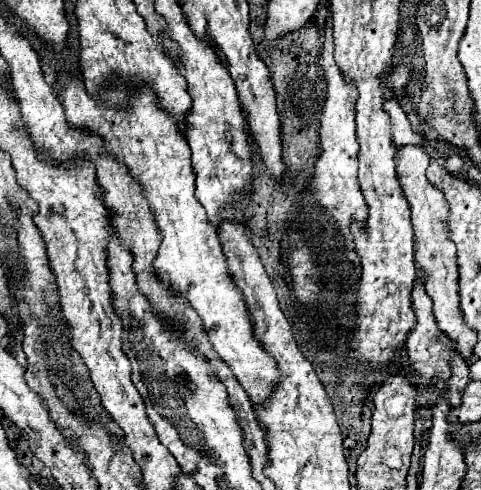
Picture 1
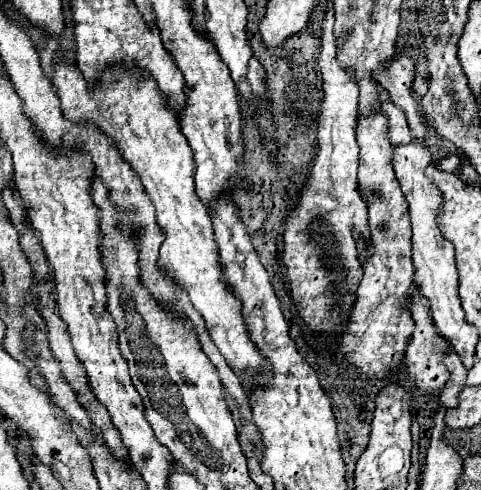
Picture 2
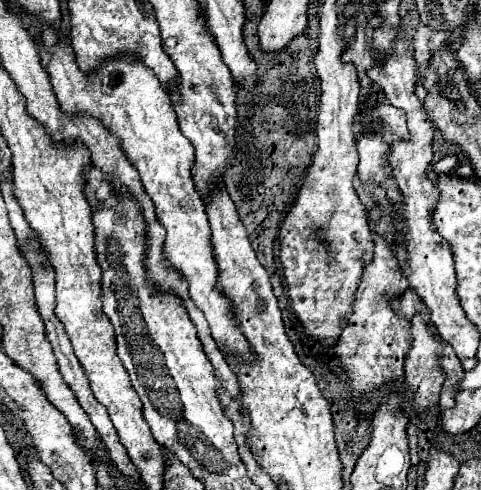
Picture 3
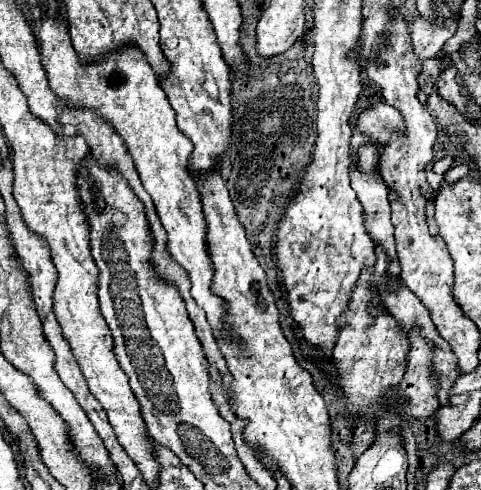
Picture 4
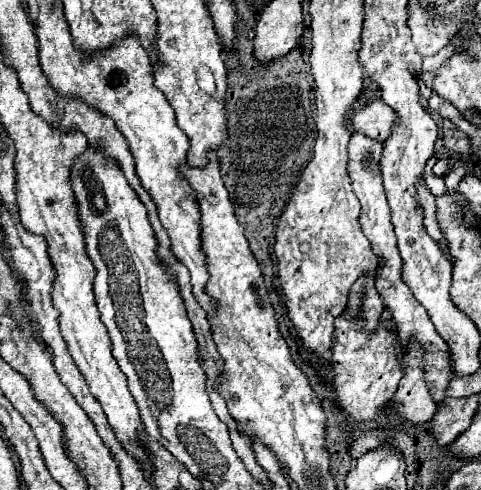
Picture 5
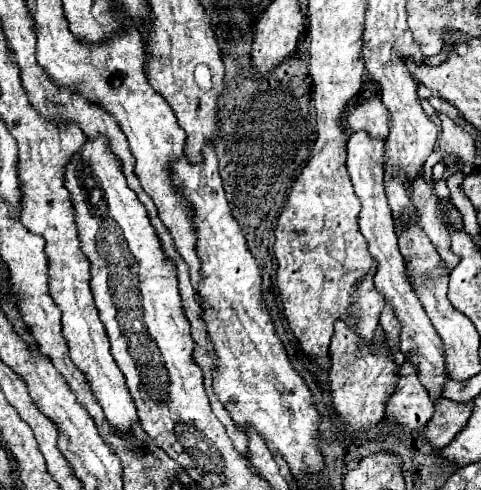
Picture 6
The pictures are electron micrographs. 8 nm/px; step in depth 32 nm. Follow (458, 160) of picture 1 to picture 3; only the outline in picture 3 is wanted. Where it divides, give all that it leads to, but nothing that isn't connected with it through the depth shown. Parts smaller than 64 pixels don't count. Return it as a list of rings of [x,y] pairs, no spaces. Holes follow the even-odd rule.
[[[444,156],[442,160],[438,160],[434,164],[434,170],[436,172],[454,172],[458,166],[458,158],[456,156]]]

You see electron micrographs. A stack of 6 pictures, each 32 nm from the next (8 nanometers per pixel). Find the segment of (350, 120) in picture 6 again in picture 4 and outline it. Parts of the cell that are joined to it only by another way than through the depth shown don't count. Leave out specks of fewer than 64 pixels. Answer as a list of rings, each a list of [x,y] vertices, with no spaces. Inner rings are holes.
[[[378,102],[358,114],[358,128],[372,140],[384,144],[390,140],[390,132],[404,132],[404,118],[390,104]]]

